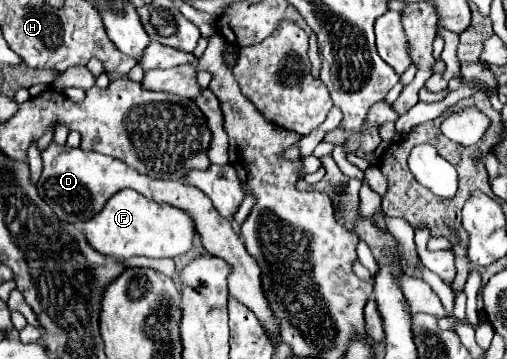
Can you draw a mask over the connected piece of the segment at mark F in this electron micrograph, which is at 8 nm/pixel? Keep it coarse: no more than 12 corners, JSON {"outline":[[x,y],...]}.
{"outline":[[134,189],[84,223],[90,247],[114,259],[176,257],[192,219]]}

